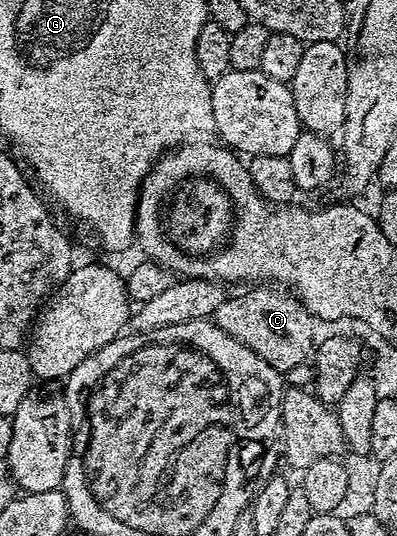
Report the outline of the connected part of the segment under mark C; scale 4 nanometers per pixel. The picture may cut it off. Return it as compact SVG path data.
M253 285L242 291L245 291L242 295L226 297L223 305L215 309L212 322L223 329L223 333L235 337L235 341L247 345L247 349L267 361L271 369L288 373L295 365L306 362L315 350L318 324L301 300L292 291L277 285Z

